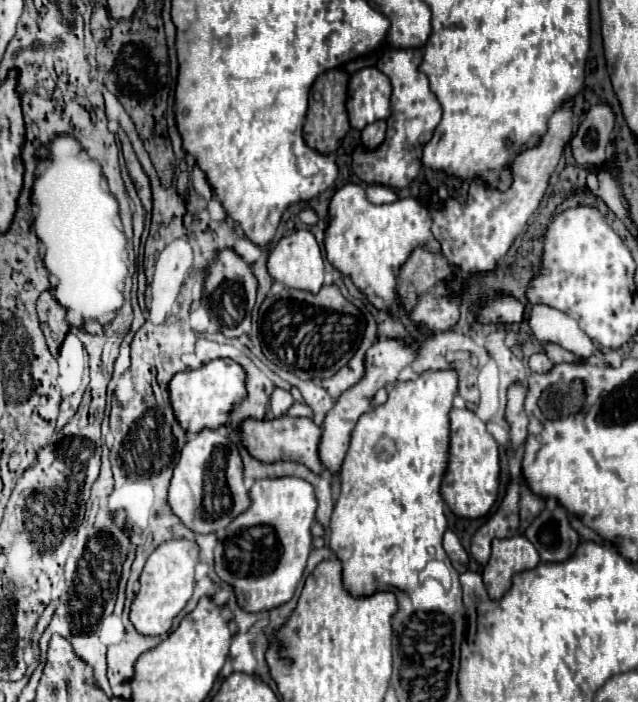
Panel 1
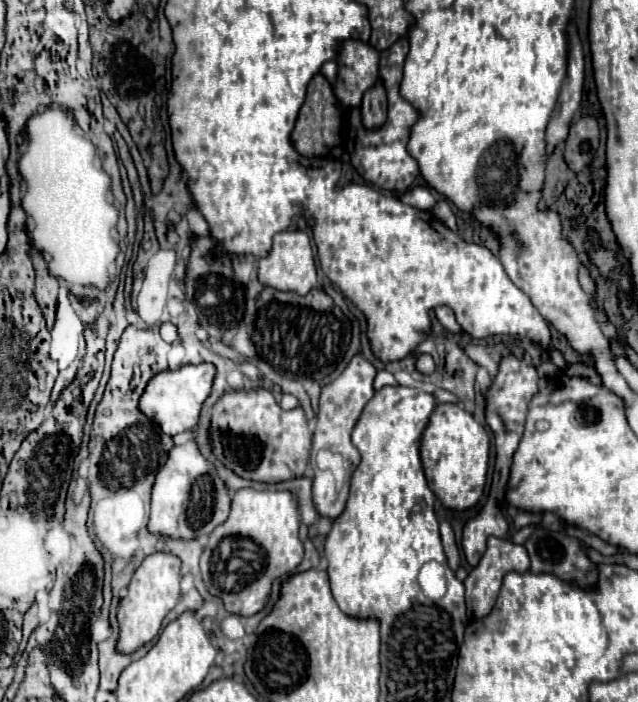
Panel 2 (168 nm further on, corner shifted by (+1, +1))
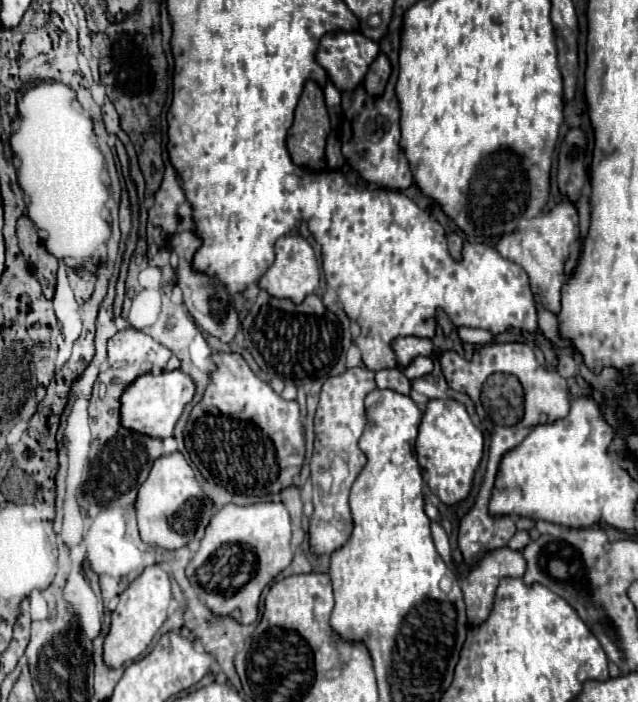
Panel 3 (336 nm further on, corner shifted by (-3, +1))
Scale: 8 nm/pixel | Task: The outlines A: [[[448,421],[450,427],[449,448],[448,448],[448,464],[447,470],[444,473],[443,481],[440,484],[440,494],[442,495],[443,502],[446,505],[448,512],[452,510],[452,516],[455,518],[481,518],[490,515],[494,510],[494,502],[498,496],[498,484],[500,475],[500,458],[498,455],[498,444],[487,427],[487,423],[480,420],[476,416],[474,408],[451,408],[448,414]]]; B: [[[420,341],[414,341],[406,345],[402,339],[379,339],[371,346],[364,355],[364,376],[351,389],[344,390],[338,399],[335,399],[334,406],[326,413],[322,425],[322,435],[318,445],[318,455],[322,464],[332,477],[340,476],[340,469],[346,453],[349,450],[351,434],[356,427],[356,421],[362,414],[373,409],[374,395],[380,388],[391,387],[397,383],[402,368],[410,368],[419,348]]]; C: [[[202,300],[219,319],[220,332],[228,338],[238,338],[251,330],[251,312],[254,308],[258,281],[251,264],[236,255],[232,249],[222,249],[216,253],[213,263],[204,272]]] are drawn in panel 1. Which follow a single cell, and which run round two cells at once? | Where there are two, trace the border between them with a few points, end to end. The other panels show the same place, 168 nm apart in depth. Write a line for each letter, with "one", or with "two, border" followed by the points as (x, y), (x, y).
A: one
B: one
C: one

